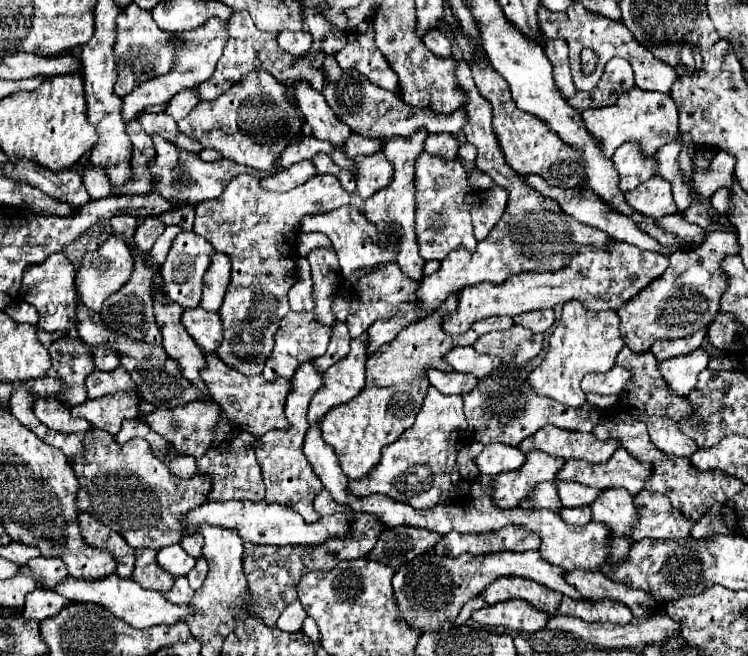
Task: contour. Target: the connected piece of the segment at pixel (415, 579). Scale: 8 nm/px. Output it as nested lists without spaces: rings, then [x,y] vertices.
[[[430,549],[428,553],[418,555],[414,557],[414,561],[408,561],[406,565],[402,565],[402,569],[398,569],[392,579],[394,599],[400,609],[400,619],[422,633],[424,631],[448,631],[454,625],[462,605],[468,599],[480,595],[482,589],[490,585],[496,577],[506,577],[506,575],[524,577],[540,585],[546,585],[554,591],[560,591],[562,595],[568,595],[572,599],[582,599],[582,595],[564,581],[562,569],[544,561],[538,551],[486,553],[486,555],[462,553],[460,557],[446,557]]]

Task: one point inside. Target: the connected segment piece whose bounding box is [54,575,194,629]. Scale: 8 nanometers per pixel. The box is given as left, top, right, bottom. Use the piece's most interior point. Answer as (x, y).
(141, 608)

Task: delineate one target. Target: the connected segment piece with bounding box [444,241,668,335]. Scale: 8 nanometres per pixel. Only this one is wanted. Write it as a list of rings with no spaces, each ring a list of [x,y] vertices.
[[[612,241],[606,249],[582,249],[578,257],[556,273],[518,273],[502,285],[472,285],[458,293],[458,311],[444,319],[444,331],[450,335],[466,333],[474,321],[490,315],[520,315],[536,309],[552,309],[566,301],[580,301],[588,311],[620,309],[650,281],[658,279],[668,267],[668,257],[654,251],[644,251],[628,243]]]

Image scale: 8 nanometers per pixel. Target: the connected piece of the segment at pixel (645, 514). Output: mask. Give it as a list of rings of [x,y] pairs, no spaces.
[[[642,489],[634,497],[634,505],[638,509],[638,525],[634,525],[634,533],[630,533],[632,543],[646,537],[648,539],[690,537],[694,521],[682,515],[682,511],[674,509],[674,505],[666,495]]]

